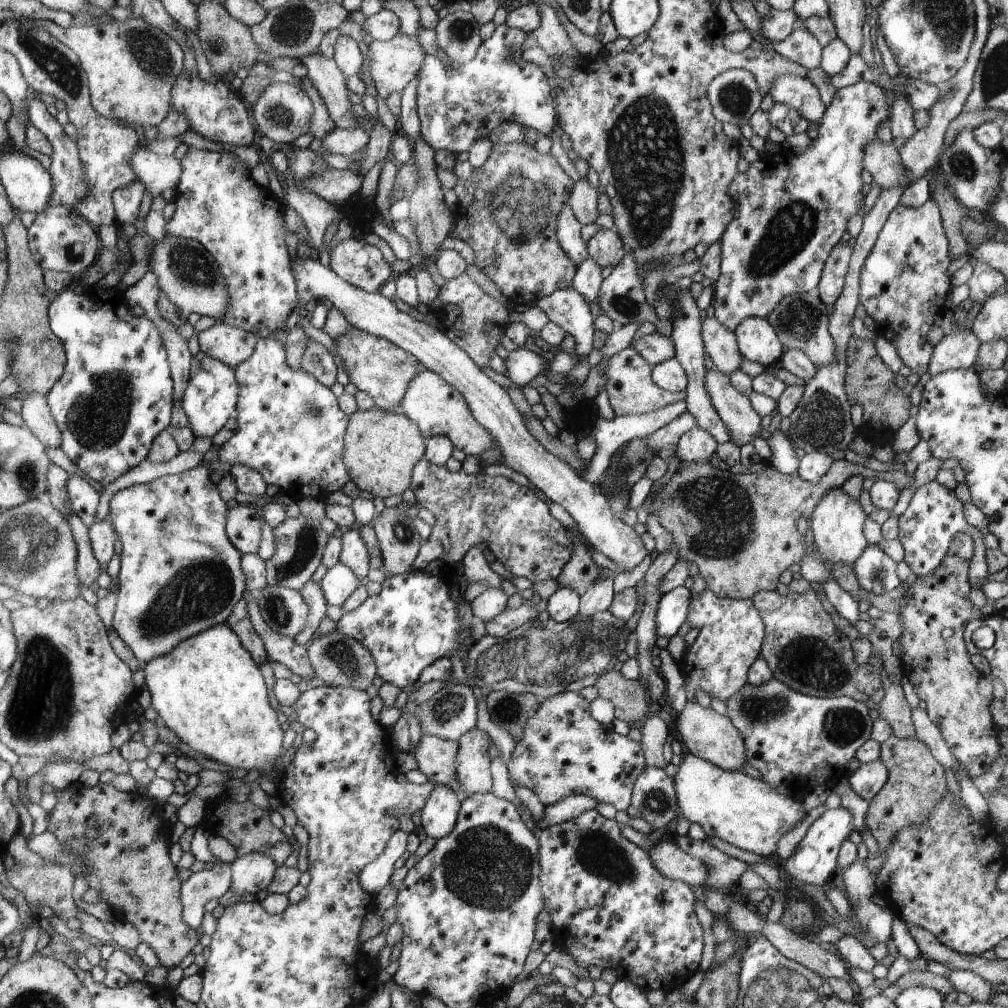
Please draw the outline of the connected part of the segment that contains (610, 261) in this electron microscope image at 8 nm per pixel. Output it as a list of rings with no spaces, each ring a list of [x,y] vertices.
[[[600,227],[595,236],[588,240],[587,252],[594,258],[600,267],[616,267],[625,259],[626,251],[622,240],[616,231]]]

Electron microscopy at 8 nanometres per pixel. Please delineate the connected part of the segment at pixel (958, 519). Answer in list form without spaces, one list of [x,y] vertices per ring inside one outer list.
[[[932,481],[918,488],[912,496],[912,501],[906,512],[898,516],[898,538],[902,544],[905,556],[904,561],[912,570],[912,577],[924,578],[932,574],[942,560],[946,558],[946,552],[950,544],[954,542],[956,534],[968,534],[974,542],[973,556],[970,558],[969,582],[971,588],[983,588],[988,578],[988,566],[986,563],[986,546],[980,530],[973,528],[964,517],[963,503],[955,496],[955,492],[949,493],[942,484]]]

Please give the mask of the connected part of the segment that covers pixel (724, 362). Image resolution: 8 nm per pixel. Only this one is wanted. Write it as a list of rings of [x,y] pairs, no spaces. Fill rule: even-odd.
[[[715,317],[702,321],[701,330],[704,351],[712,359],[715,369],[726,375],[738,372],[744,358],[734,332],[725,328]]]

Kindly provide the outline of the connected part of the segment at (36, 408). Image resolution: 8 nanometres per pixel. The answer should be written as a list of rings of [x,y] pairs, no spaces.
[[[28,392],[22,395],[22,400],[24,404],[21,414],[25,427],[32,430],[32,434],[36,434],[36,438],[44,446],[59,448],[62,438],[46,402],[46,396],[40,392]]]

